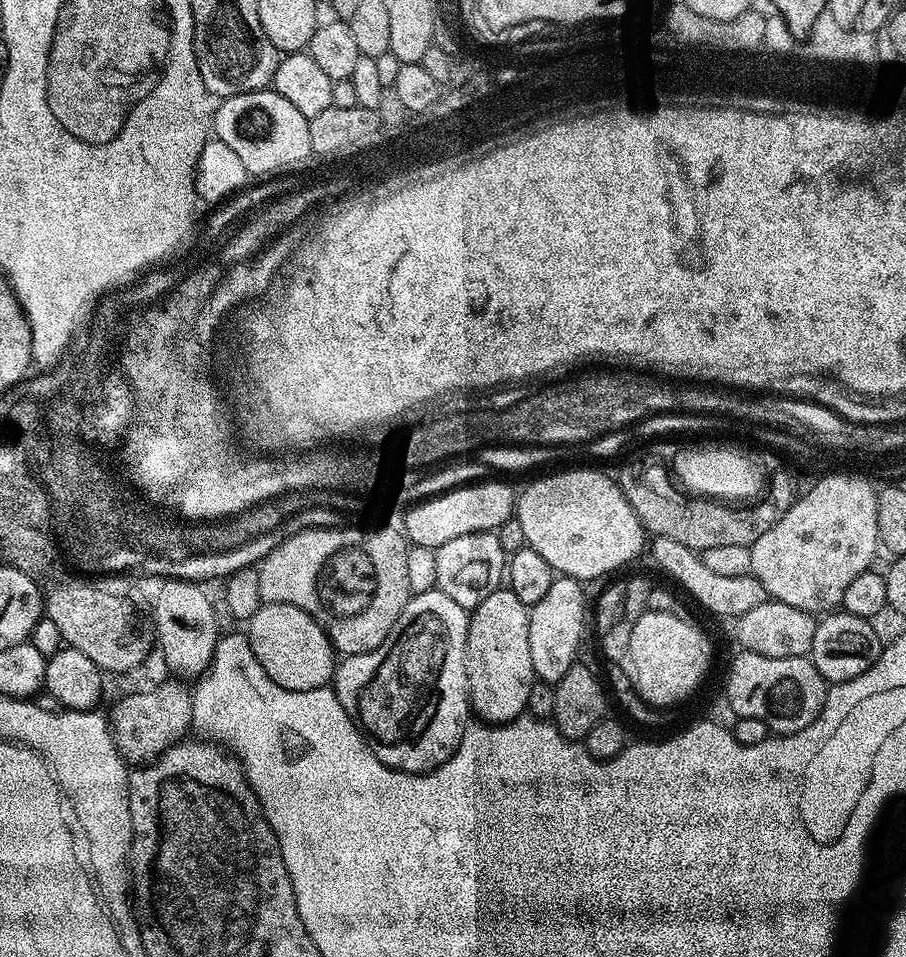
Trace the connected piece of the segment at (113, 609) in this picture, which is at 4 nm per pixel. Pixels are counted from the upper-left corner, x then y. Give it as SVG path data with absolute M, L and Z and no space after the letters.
M98 574L93 578L80 578L84 580L64 580L61 584L54 585L49 592L47 590L43 597L46 619L54 622L54 626L58 626L64 644L74 650L82 650L82 654L86 654L90 662L94 662L101 671L110 674L132 671L141 664L146 654L140 640L140 632L136 629L136 620L132 617L138 606L132 599L126 597L134 592L134 586L128 578L120 574Z

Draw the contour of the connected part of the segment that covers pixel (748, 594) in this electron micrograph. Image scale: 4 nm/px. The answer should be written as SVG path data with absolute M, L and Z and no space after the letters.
M652 536L650 540L650 552L652 548L652 560L672 580L677 580L702 607L716 616L732 616L739 618L750 610L762 606L762 602L770 599L766 586L758 582L758 578L751 574L738 578L725 578L723 574L717 574L714 570L707 569L700 561L699 555L691 548L682 546L682 542L673 542L670 538Z

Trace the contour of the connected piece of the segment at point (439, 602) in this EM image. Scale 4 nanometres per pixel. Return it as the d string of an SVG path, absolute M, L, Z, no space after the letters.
M437 587L431 588L428 592L417 592L409 595L406 606L398 618L398 622L394 622L390 634L386 634L386 638L380 645L374 650L363 652L357 656L344 656L337 663L334 673L334 691L338 702L342 702L342 710L346 710L346 714L350 714L354 726L363 734L364 739L367 740L370 746L370 750L378 758L378 762L382 762L394 770L402 770L403 772L433 772L440 764L445 764L454 754L456 747L460 745L462 734L470 723L468 655L466 654L469 615L469 609L458 606L458 602L454 602L454 598L450 598L450 594L441 592Z

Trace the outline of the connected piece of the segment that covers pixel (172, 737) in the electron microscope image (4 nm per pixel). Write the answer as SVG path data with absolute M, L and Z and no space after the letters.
M168 678L151 691L136 692L120 699L109 711L109 727L121 755L127 763L142 766L151 763L172 744L179 743L191 729L192 692L181 679Z

